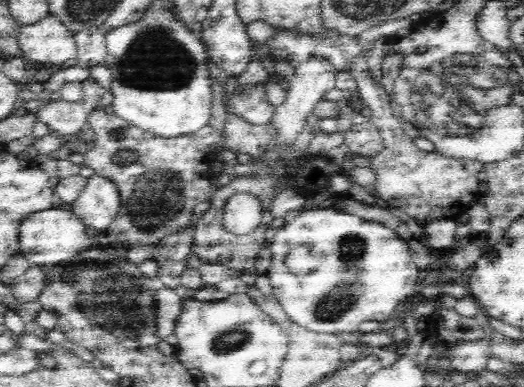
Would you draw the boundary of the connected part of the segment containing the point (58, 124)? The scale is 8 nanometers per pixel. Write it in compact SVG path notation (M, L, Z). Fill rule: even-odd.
M52 96L44 101L35 112L35 116L48 125L50 130L54 129L60 135L74 135L84 128L89 115L82 100L68 102L60 96Z

